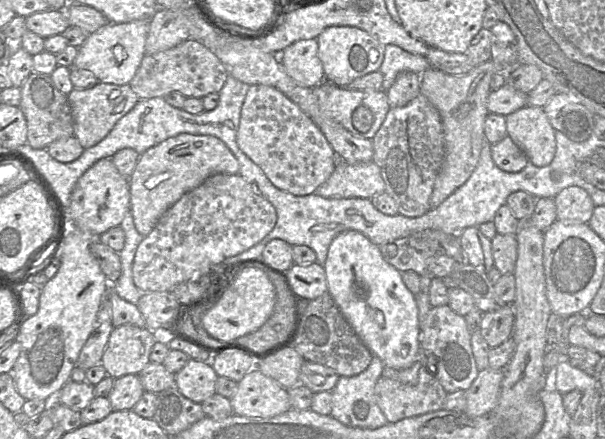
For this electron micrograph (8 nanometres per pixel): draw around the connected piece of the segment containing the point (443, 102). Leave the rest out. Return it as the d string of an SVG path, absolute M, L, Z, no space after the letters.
M491 59L475 66L467 74L455 76L447 74L435 68L428 68L421 74L420 93L438 110L444 131L445 140L445 160L440 173L438 174L433 192L430 197L430 208L433 209L444 202L453 192L461 187L475 170L483 144L485 141L484 123L489 112L487 109L487 100L491 92L490 83L493 75L496 73L507 73L508 69L502 68L499 64L494 63Z

